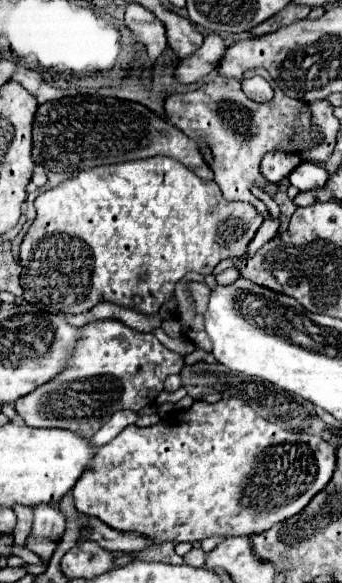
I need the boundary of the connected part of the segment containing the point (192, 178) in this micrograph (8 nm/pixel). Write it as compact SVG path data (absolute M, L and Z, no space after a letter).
M165 156L83 170L77 176L59 184L57 188L39 194L35 198L35 210L37 210L37 218L33 220L27 236L23 238L21 254L19 254L19 260L23 266L23 272L21 272L23 298L43 312L65 312L65 314L81 314L81 312L87 312L97 302L113 302L123 308L133 308L139 314L155 316L159 312L159 306L173 294L173 286L177 280L181 280L187 272L209 274L221 260L225 260L229 256L243 256L247 252L247 244L255 236L257 228L263 224L263 218L257 214L255 206L245 204L245 202L225 200L213 180L203 180L191 168L185 168L183 164L179 164L179 160L165 158Z

